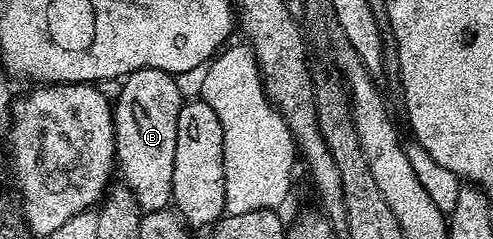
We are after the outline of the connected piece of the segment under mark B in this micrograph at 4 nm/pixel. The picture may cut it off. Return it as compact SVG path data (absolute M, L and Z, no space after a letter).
M156 68L137 70L136 72L126 75L124 81L121 83L121 86L123 86L122 91L118 94L118 102L116 98L116 101L112 106L114 112L114 157L117 165L120 167L120 174L122 170L121 181L129 186L130 191L136 196L136 200L144 212L167 209L167 207L171 205L174 196L174 193L172 192L172 164L174 163L174 157L176 156L176 124L178 123L180 108L184 101L184 95L182 95L181 88L178 87L178 82L179 79L175 77L175 75L164 72L163 70L157 70Z

